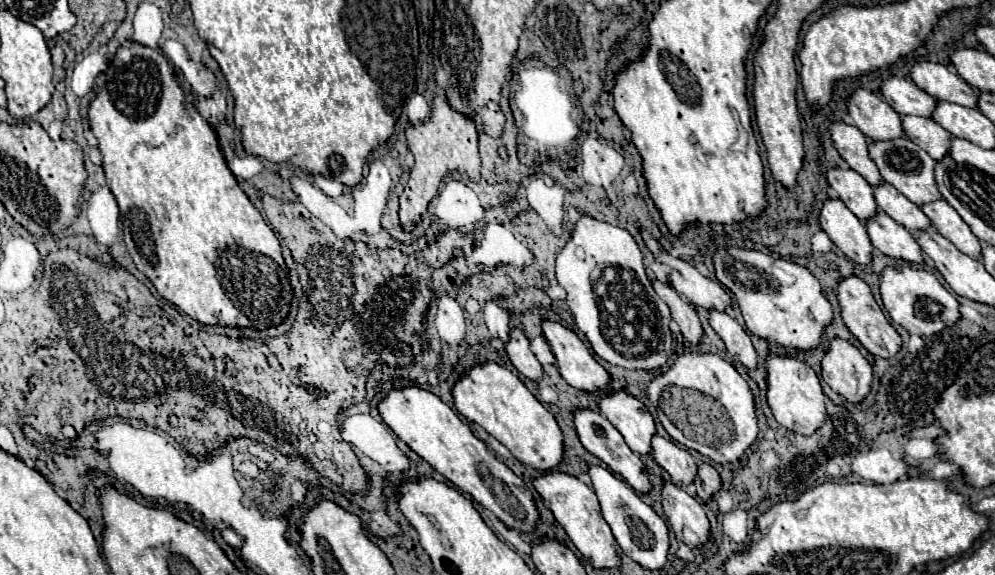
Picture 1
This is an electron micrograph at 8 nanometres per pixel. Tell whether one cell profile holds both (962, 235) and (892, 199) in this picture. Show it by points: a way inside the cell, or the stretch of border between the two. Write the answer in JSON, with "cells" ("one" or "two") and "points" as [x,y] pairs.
{"cells":"two","points":[[920,206],[920,208],[923,209],[924,214],[926,214],[926,216],[928,216],[928,218],[930,219],[930,222],[932,223],[932,228]]}

